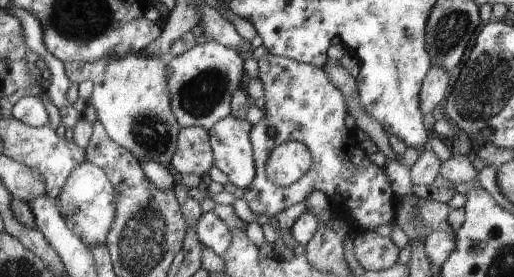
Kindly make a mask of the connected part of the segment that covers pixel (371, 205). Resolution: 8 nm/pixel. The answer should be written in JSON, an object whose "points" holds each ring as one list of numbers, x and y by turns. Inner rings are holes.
{"points":[[265,54,258,59,258,78,264,86,263,98,265,99,265,119,251,127,249,132,249,142,253,148,253,158,255,159,255,178,251,186,239,195,247,202,251,211,257,214,262,220,274,220,274,216,279,212,299,204,307,199,313,191,321,191,333,206,335,217,343,218,350,223,351,228,363,232,375,232,379,226,393,224,395,219,396,197,391,188,390,180,384,167,378,167,369,158,369,154,363,148,354,143,353,131,347,129,345,119,348,115,343,93,329,80,327,73,318,66,309,63],[283,142,301,142,309,148,313,156,313,164,309,172,295,181,292,185,282,187,275,186,269,180,265,172,269,152]]}

